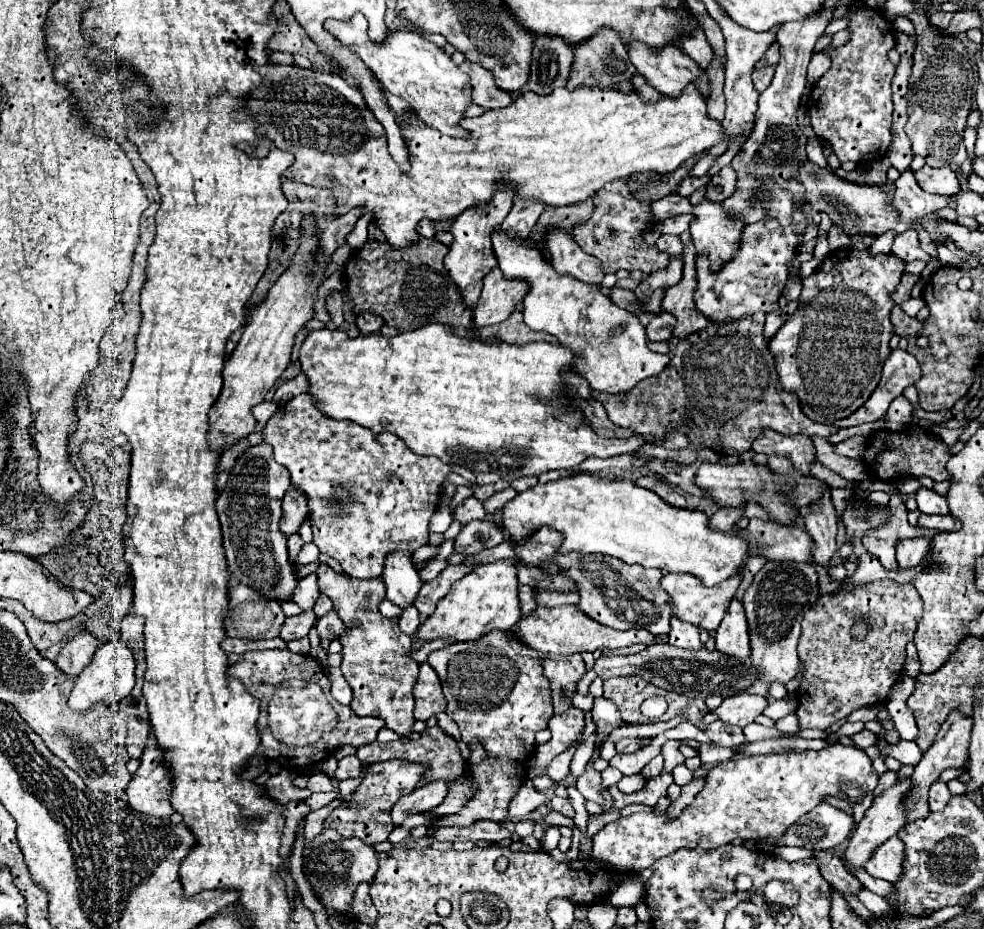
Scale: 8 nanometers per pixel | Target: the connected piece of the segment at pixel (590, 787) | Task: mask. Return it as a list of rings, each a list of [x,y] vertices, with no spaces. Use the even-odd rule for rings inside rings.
[[[591,763],[587,765],[585,773],[577,779],[577,789],[587,801],[595,801],[597,805],[603,805],[603,795],[601,795],[601,773],[597,773]]]

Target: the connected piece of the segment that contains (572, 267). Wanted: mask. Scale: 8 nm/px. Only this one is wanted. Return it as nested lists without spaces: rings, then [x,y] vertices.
[[[551,229],[545,237],[545,247],[551,253],[551,265],[559,275],[571,275],[589,285],[601,285],[605,273],[599,259],[581,251],[581,247],[563,229]]]

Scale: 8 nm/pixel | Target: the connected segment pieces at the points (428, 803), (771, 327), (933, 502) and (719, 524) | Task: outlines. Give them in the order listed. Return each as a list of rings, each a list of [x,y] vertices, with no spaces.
[[[431,781],[415,789],[413,793],[401,797],[391,809],[391,817],[395,825],[401,825],[405,817],[415,813],[427,813],[437,807],[447,795],[447,781]]]
[[[771,313],[771,315],[767,315],[767,321],[765,321],[765,327],[763,327],[763,339],[765,339],[765,343],[769,343],[769,339],[773,339],[773,335],[779,331],[779,327],[783,325],[783,319],[781,319],[781,315],[779,313]]]
[[[921,487],[917,493],[917,505],[919,511],[925,515],[949,515],[949,507],[947,507],[947,499],[937,495],[933,489],[925,489]]]
[[[743,507],[741,509],[719,509],[715,515],[709,517],[709,521],[715,531],[729,533],[735,529],[735,523],[741,517],[743,517]]]

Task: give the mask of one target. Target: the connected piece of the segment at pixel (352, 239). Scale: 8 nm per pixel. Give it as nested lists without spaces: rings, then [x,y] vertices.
[[[365,213],[363,217],[359,217],[355,229],[347,235],[347,245],[357,251],[359,247],[363,247],[363,241],[367,241],[367,227],[371,223],[371,213]]]

